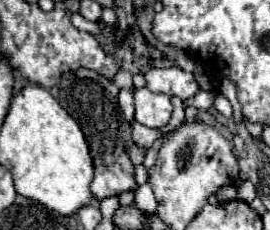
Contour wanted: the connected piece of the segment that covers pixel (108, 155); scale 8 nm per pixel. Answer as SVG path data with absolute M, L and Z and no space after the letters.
M80 67L72 73L70 71L62 73L58 83L58 101L78 121L78 125L82 125L82 131L86 135L90 153L94 157L94 167L96 167L96 175L90 185L94 199L102 201L104 197L120 195L128 189L136 189L138 185L134 181L134 167L126 153L128 147L132 145L130 125L124 121L122 113L118 117L118 87L110 79L102 77L100 73Z

